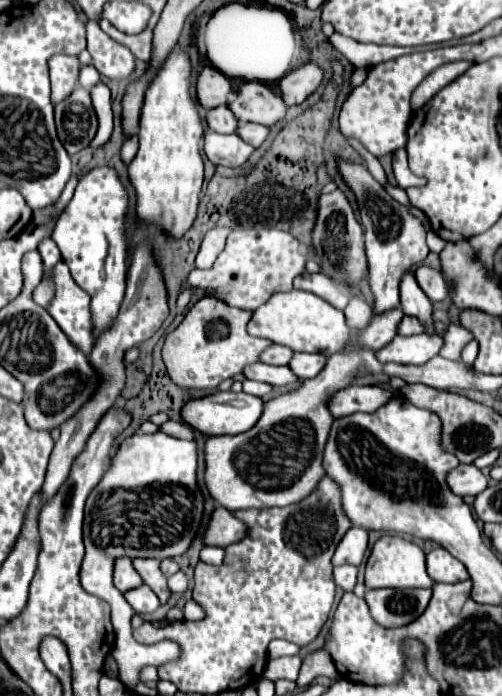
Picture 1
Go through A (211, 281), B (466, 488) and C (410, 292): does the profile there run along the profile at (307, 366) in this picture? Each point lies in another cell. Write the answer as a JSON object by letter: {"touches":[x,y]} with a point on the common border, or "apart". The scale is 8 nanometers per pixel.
{"A":"apart","B":"apart","C":"apart"}

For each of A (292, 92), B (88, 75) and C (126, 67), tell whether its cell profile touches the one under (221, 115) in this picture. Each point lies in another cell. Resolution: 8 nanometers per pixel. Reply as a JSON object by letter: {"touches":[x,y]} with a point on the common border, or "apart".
{"A":"apart","B":"apart","C":"apart"}

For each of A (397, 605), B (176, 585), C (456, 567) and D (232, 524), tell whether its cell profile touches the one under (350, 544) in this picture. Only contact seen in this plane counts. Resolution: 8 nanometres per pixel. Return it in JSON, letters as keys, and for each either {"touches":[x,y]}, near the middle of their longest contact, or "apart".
{"A":"apart","B":"apart","C":"apart","D":"apart"}

